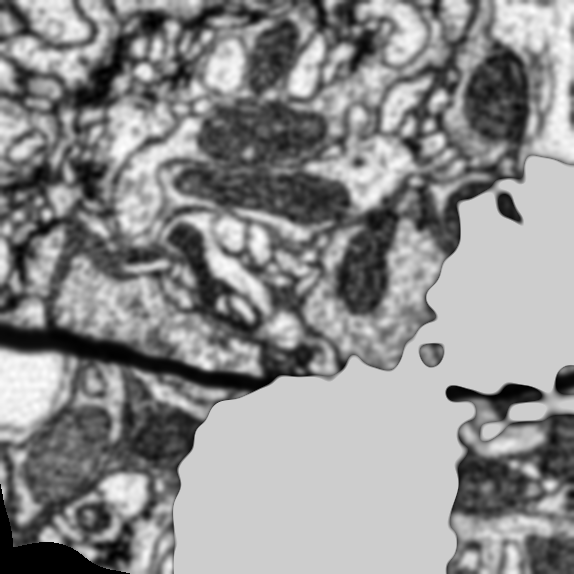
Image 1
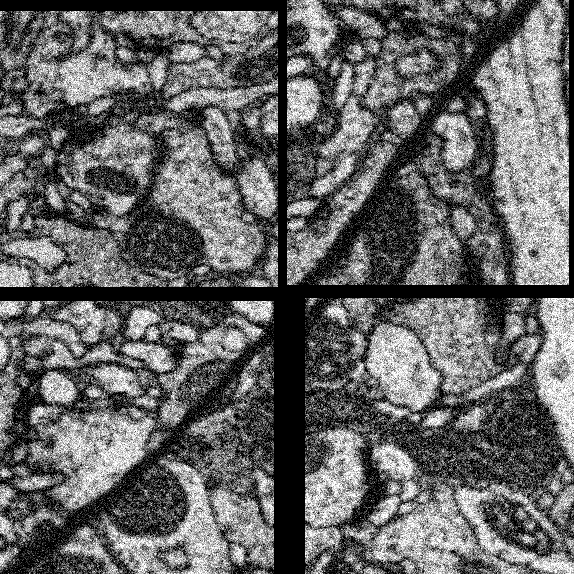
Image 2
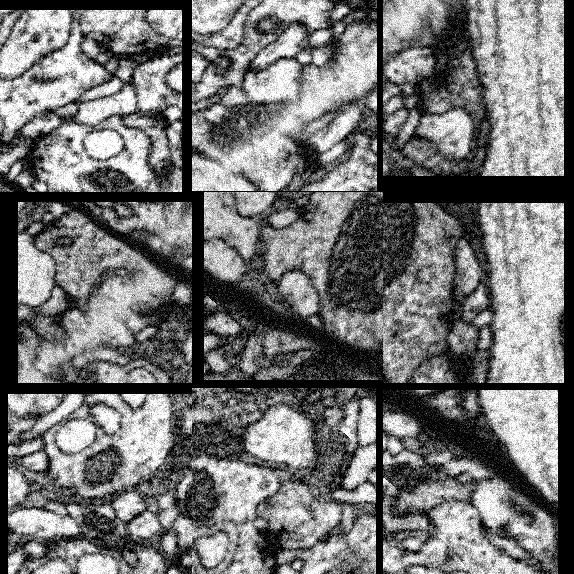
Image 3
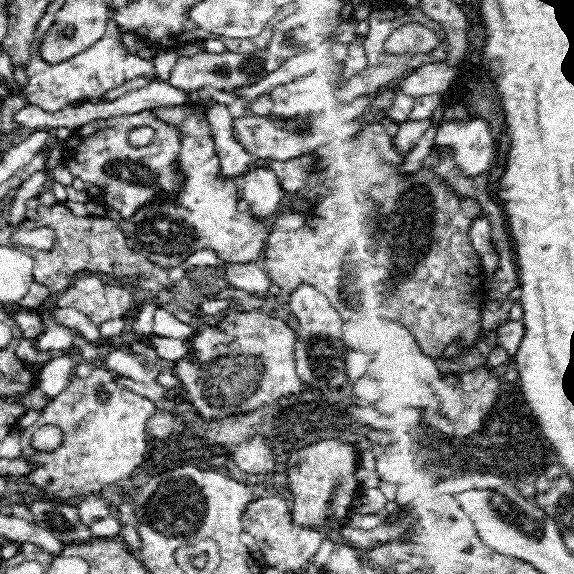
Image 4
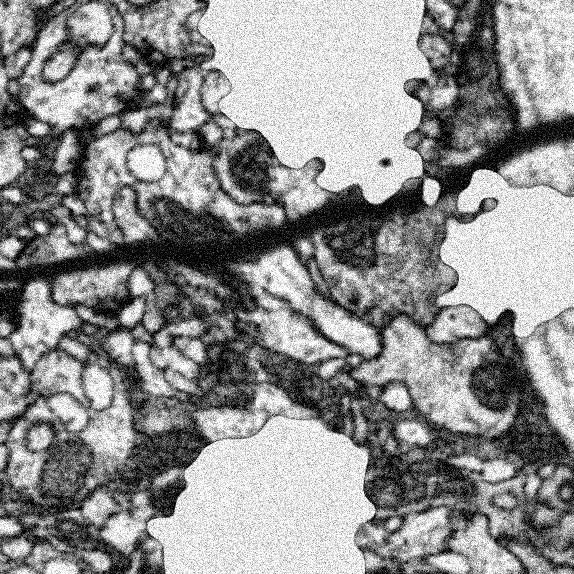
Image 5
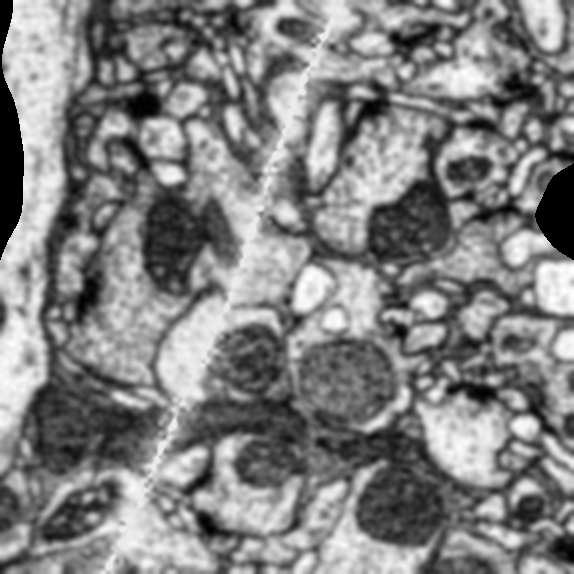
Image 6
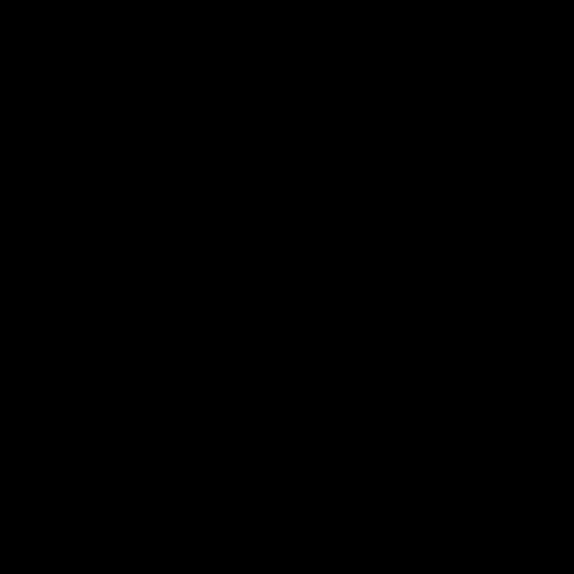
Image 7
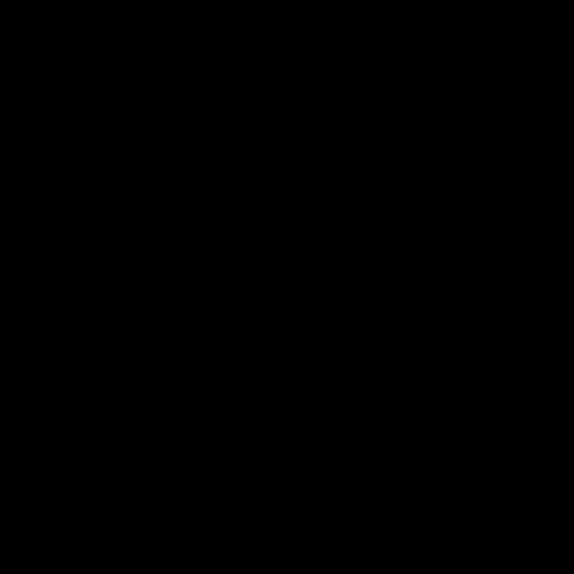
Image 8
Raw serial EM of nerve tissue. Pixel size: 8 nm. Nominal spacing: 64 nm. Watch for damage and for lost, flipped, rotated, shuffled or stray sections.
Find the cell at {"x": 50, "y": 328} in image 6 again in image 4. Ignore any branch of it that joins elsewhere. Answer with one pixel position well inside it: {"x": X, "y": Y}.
{"x": 510, "y": 336}

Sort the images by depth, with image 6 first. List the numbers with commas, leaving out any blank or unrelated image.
6, 2, 4, 3, 5, 1

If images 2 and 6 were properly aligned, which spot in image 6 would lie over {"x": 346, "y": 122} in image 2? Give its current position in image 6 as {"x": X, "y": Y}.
{"x": 237, "y": 104}

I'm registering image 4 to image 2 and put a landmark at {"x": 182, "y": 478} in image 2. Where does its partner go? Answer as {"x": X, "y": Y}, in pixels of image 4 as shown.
{"x": 208, "y": 484}

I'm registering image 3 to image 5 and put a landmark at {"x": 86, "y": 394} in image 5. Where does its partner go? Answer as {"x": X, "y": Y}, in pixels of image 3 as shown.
{"x": 122, "y": 398}

